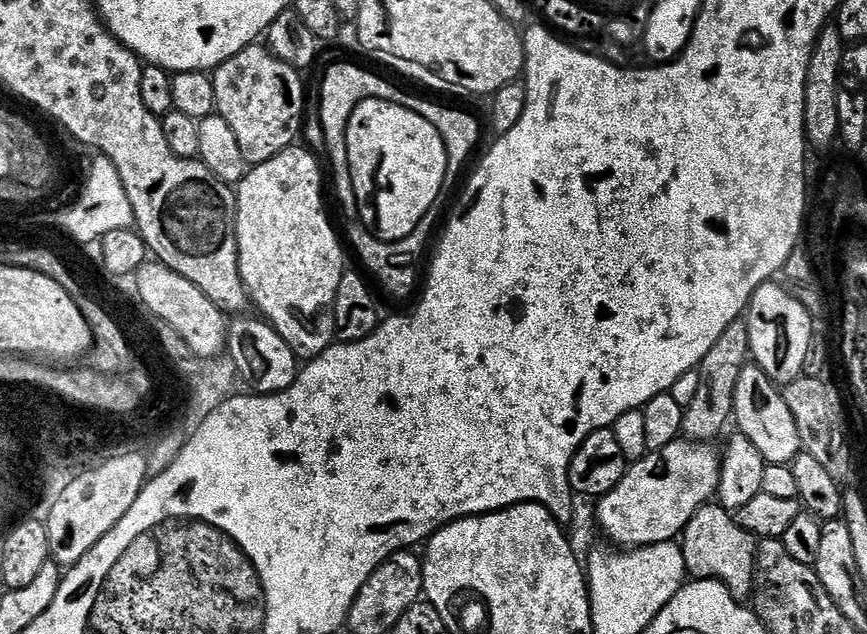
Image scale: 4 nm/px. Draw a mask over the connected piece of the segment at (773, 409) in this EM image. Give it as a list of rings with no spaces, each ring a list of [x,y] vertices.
[[[749,364],[739,375],[735,386],[733,417],[739,433],[747,436],[767,465],[789,465],[803,449],[797,423],[786,405],[781,389],[755,364]]]

